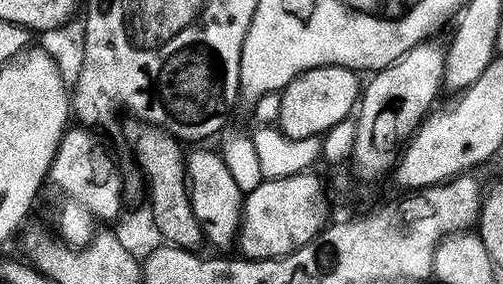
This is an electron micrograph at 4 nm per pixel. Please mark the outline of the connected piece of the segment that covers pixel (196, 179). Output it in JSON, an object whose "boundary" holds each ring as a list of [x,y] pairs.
{"boundary":[[[196,147],[187,154],[188,194],[194,207],[194,215],[200,221],[207,244],[217,245],[224,251],[228,244],[237,240],[240,232],[240,213],[244,210],[244,193],[240,191],[221,154],[214,148]]]}

